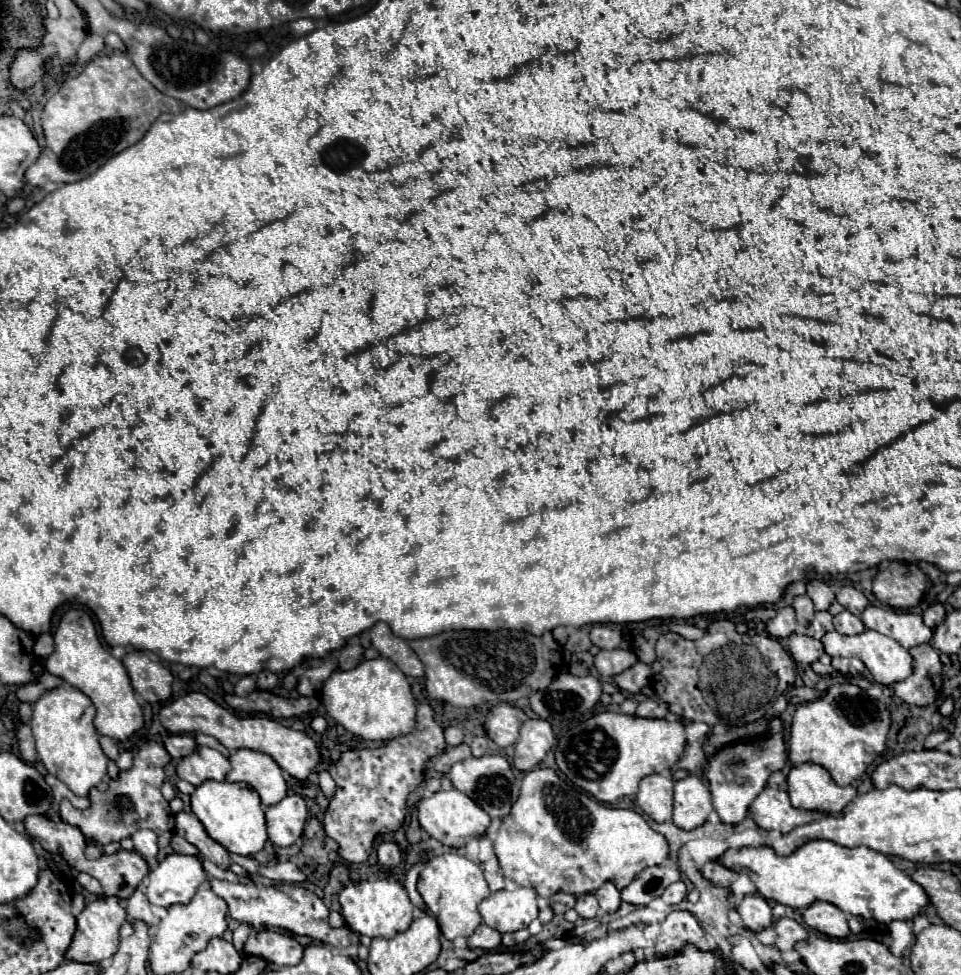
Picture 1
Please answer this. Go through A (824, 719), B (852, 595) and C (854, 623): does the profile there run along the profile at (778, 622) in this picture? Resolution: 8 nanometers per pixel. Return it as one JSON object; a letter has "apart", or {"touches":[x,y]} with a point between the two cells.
{"A":"apart","B":"apart","C":"apart"}

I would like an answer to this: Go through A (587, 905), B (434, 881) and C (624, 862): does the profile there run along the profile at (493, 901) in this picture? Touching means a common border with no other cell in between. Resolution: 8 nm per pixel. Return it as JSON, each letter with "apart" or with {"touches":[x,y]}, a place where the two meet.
{"A":"apart","B":{"touches":[478,906]},"C":{"touches":[529,887]}}

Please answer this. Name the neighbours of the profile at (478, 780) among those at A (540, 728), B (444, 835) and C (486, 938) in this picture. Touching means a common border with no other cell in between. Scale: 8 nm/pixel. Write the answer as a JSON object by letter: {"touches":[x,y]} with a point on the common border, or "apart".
{"A":{"touches":[513,767]},"B":{"touches":[474,802]},"C":"apart"}

